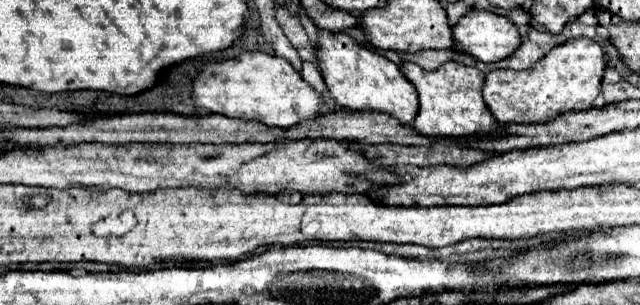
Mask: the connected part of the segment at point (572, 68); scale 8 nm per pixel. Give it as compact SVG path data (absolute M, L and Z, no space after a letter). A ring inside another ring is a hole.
M574 38L552 48L542 60L526 70L492 70L486 74L482 96L500 124L546 122L564 112L590 110L600 92L602 72L606 68L604 50L590 38Z

